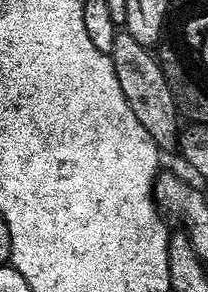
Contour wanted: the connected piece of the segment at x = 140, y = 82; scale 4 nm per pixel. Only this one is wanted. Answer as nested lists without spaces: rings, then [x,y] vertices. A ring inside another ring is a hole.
[[[124,30],[116,34],[116,42],[110,51],[112,62],[116,66],[116,78],[120,82],[120,90],[124,90],[124,98],[128,98],[128,106],[132,106],[132,114],[152,134],[163,153],[170,152],[180,144],[180,113],[172,98],[172,90],[168,86],[168,78],[164,78],[164,70],[158,57],[147,45],[136,42]]]

